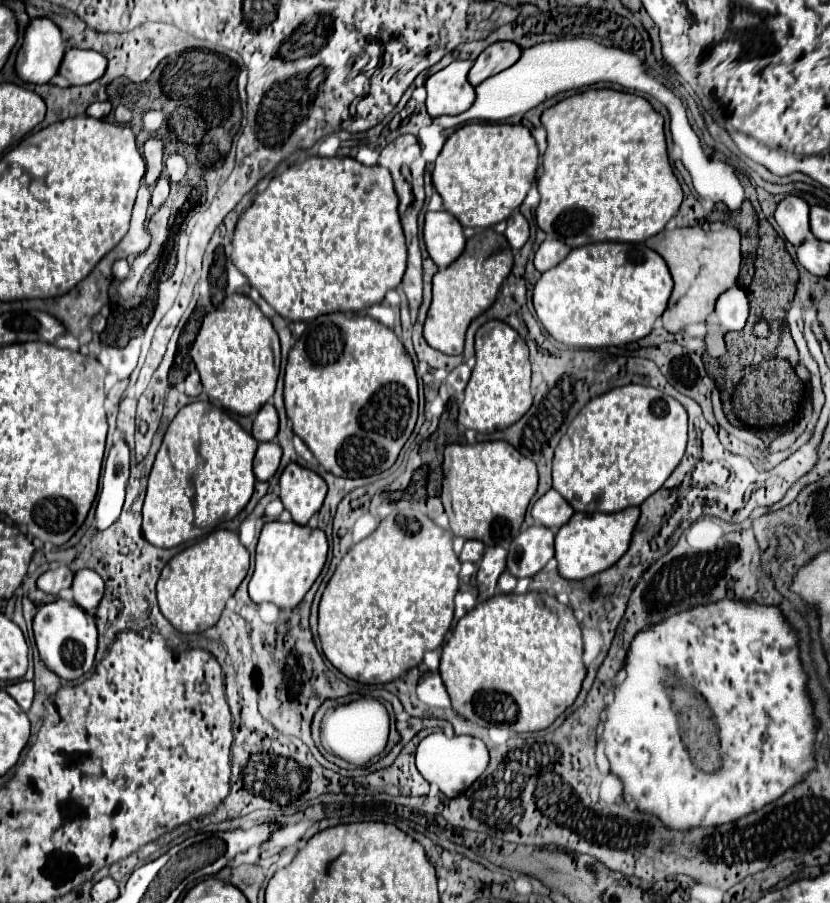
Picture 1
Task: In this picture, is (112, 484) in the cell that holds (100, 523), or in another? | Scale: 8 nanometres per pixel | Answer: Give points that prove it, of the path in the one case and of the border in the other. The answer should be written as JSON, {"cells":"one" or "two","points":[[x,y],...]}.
{"cells":"one","points":[[111,504]]}

